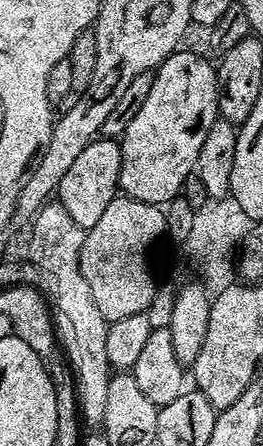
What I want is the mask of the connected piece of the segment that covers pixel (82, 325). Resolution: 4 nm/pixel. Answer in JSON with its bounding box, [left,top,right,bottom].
[28,202,111,427]

